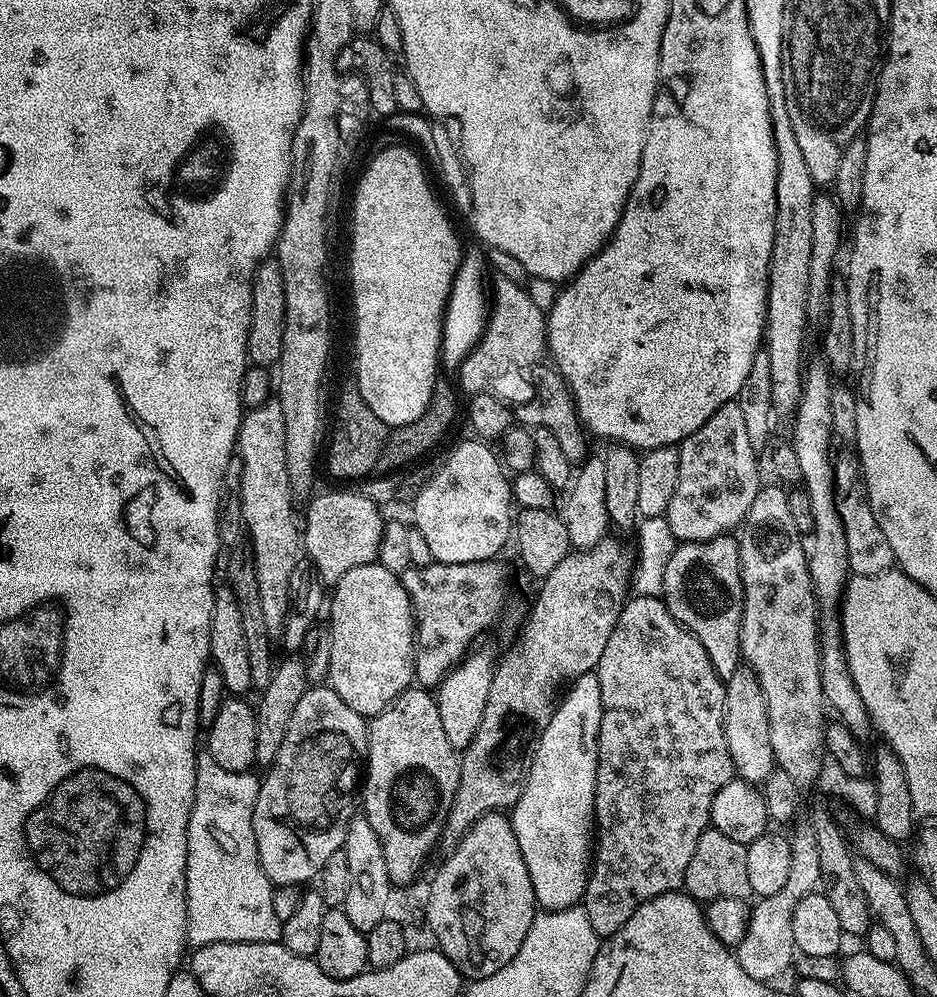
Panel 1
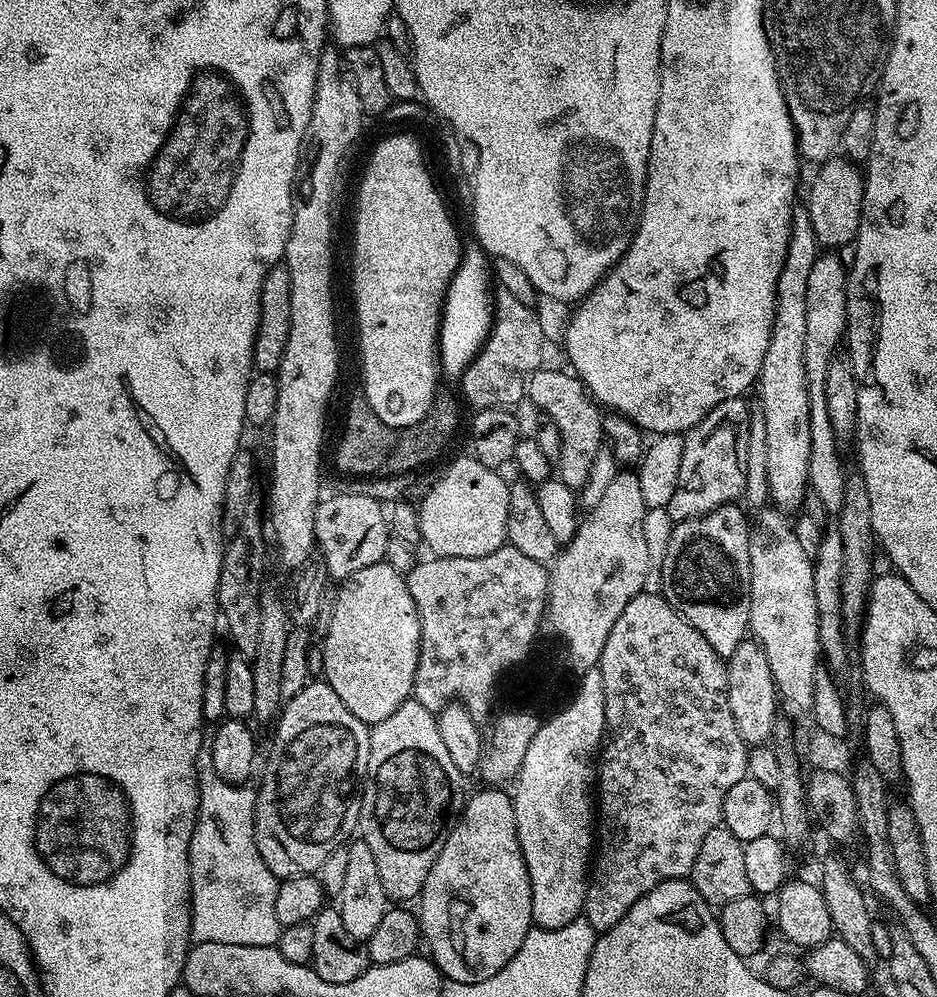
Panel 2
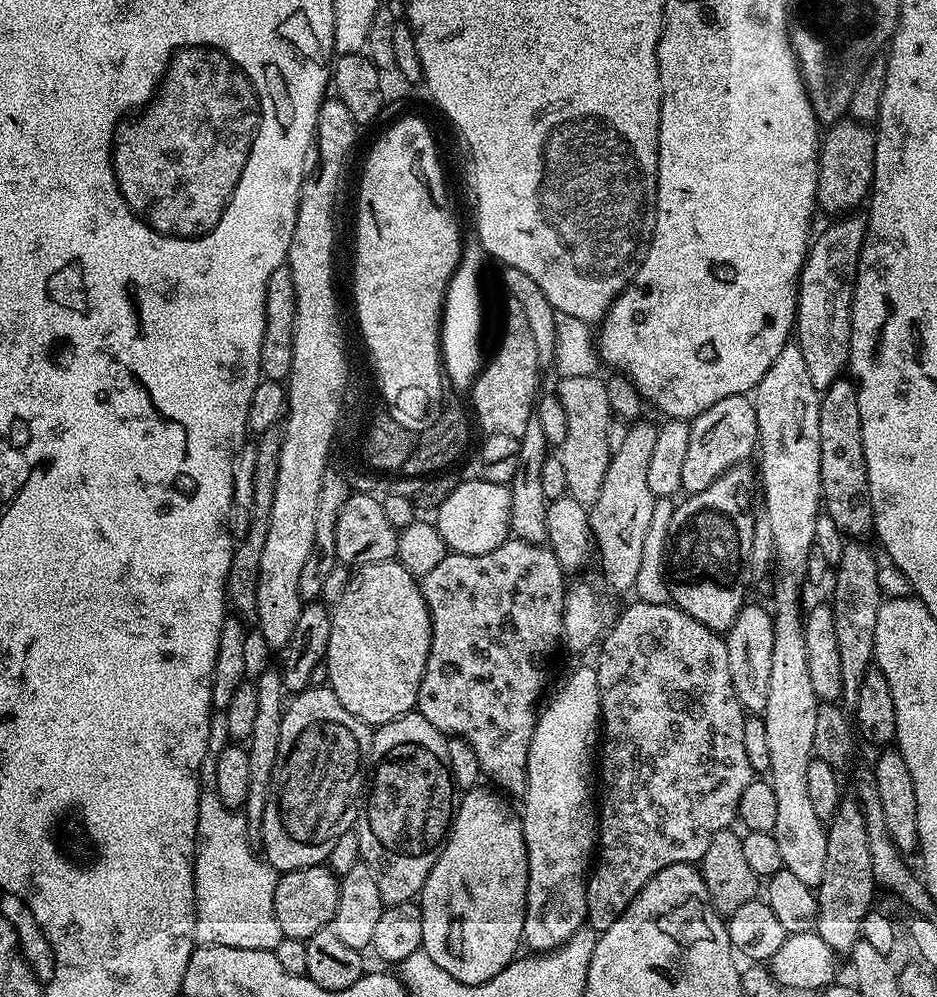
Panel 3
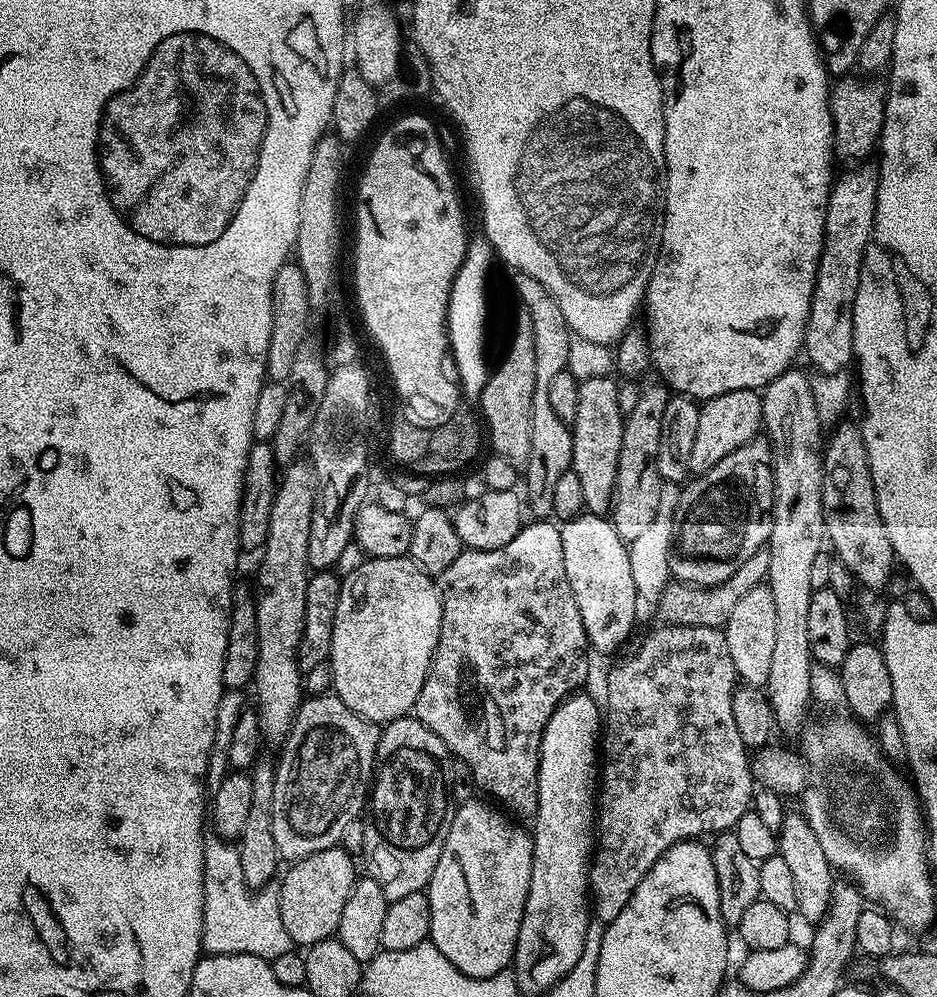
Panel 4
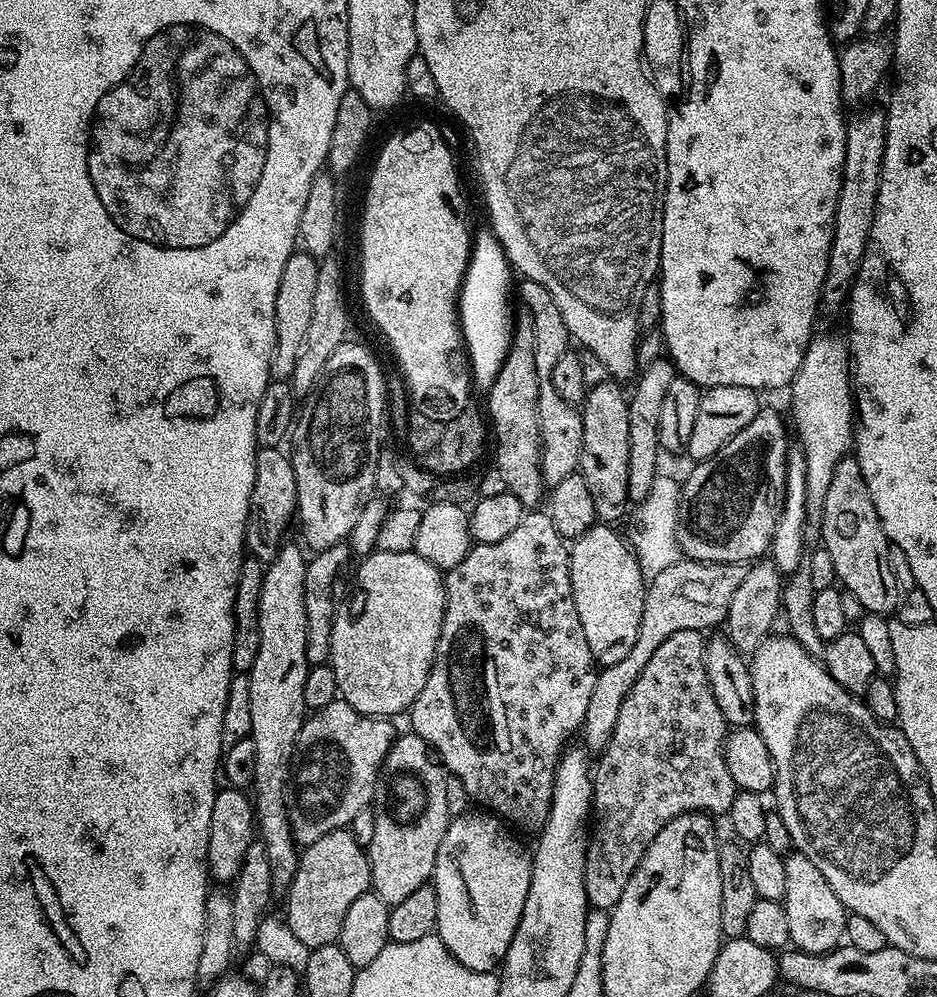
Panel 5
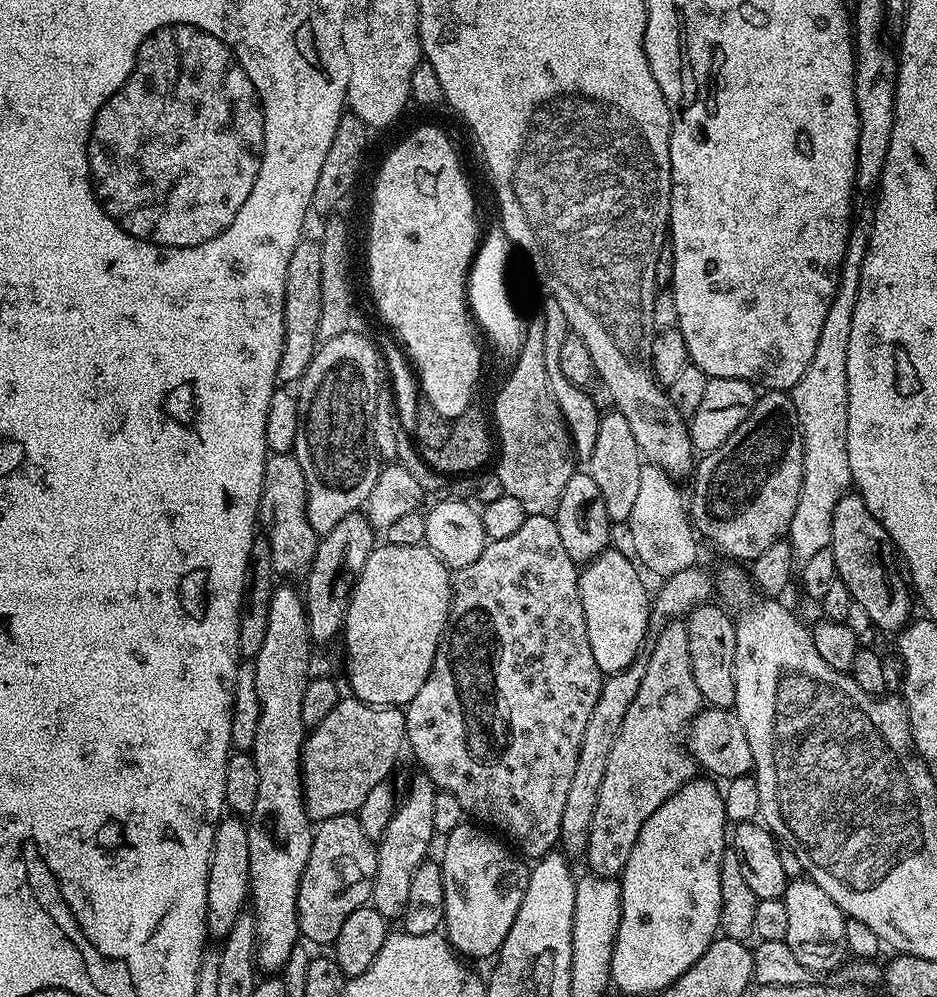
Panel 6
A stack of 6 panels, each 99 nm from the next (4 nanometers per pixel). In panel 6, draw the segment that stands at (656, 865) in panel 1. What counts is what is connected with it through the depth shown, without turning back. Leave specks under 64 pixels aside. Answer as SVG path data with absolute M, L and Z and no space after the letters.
M678 619L665 624L662 631L655 633L651 644L646 675L642 677L642 686L638 686L634 702L630 702L630 710L626 710L626 718L622 718L622 730L618 730L618 738L614 738L610 759L606 761L606 774L602 777L602 790L598 790L598 806L590 822L590 855L587 860L592 867L589 869L597 876L619 877L630 858L630 850L634 850L634 842L638 842L642 826L646 826L646 818L650 818L650 814L654 814L654 810L658 810L658 806L662 806L662 802L666 802L666 798L674 795L682 785L689 784L698 776L696 759L688 751L686 743L691 722L702 707L698 685L694 683L694 670L690 670L690 634L687 623Z

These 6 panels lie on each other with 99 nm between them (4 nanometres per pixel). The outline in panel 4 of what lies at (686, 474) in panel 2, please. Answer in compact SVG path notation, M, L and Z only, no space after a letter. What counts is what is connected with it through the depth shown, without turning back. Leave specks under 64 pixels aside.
M751 388L730 390L730 394L718 394L713 400L703 401L698 431L694 433L694 446L690 450L689 473L699 474L710 470L710 466L718 466L718 462L722 462L726 454L734 454L734 450L741 448L743 444L757 439L764 422L760 397L761 393Z

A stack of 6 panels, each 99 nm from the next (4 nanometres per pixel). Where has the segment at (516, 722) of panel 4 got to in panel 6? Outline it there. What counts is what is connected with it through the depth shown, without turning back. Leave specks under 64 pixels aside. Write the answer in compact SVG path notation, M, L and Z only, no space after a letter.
M528 516L526 522L522 522L522 527L520 527L515 534L510 534L510 538L489 540L488 543L484 545L482 554L478 554L478 558L474 562L470 562L470 566L459 569L459 571L455 573L452 581L452 594L452 605L448 607L448 625L444 627L444 637L440 640L440 645L436 651L436 657L432 663L430 674L426 678L426 682L422 682L422 690L418 690L418 694L414 694L412 701L404 708L407 747L410 749L410 752L412 748L413 754L416 755L417 762L424 767L421 768L423 775L429 776L432 783L436 785L439 791L454 794L454 798L458 798L458 802L463 806L465 813L467 813L473 821L495 830L521 857L529 858L528 856L532 856L531 858L539 858L545 856L546 853L553 851L553 849L557 847L560 839L562 810L565 809L566 794L569 793L570 782L573 781L574 768L577 765L582 736L585 733L586 722L589 721L590 714L594 710L594 705L598 703L598 694L602 690L605 677L605 673L601 672L598 662L594 662L594 653L590 650L590 638L586 638L586 618L582 614L582 602L580 601L580 572L578 571L578 566L570 558L570 554L566 554L566 546L562 546L562 537L558 535L558 526L556 525L555 519L553 519L552 516Z

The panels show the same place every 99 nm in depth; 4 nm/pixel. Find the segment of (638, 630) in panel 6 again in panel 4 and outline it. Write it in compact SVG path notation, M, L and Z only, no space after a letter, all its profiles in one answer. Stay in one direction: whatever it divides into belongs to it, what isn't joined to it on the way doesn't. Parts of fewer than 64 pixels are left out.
M573 516L563 521L559 530L566 578L570 578L570 590L574 590L574 602L578 602L591 651L616 652L636 624L638 601L630 574L629 545L614 530L611 519L602 516Z

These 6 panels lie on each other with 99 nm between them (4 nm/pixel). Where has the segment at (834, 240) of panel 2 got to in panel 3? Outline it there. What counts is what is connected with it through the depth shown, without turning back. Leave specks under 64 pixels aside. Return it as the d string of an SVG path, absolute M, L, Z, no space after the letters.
M837 121L823 133L816 190L817 207L822 212L824 210L829 216L840 216L857 209L854 207L867 199L872 186L875 153L875 133L863 123Z

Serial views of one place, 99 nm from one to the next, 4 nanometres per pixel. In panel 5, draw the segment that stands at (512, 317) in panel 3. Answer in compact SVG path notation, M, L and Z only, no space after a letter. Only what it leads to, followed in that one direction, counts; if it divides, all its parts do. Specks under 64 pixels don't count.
M523 306L517 307L514 312L514 331L509 353L506 354L502 368L494 380L491 389L486 392L488 398L487 419L490 428L496 431L496 460L494 466L502 470L502 478L506 478L508 491L526 506L536 506L545 499L546 485L540 469L540 427L538 426L538 370L534 370L534 318L530 310Z

